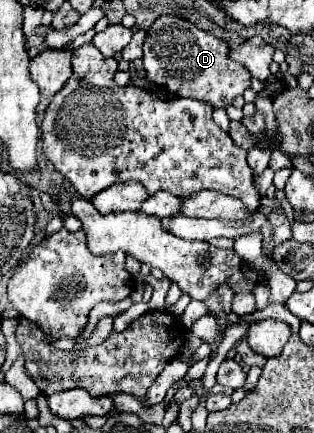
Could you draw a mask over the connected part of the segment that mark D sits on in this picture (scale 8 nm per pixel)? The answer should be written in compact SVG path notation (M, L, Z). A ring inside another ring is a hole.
M159 16L149 28L143 44L143 68L151 84L171 90L175 96L209 102L213 108L231 106L233 98L251 84L249 70L229 58L229 46L223 40L177 16Z

